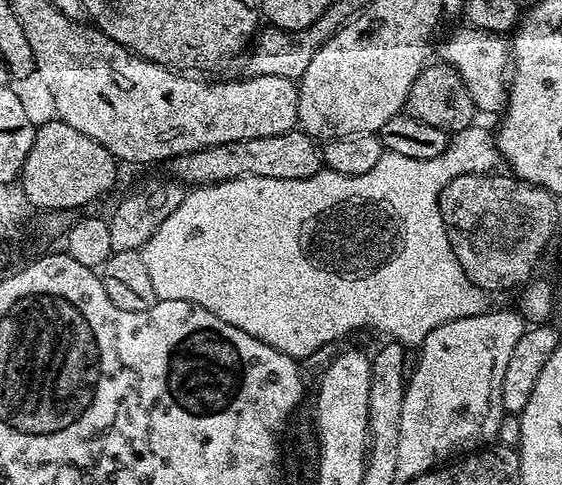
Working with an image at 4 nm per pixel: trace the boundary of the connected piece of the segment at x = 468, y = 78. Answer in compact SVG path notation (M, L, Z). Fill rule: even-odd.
M461 27L451 37L442 41L441 60L451 65L464 79L464 87L468 87L468 95L472 95L474 108L479 114L501 114L506 107L508 96L508 41L505 36Z

